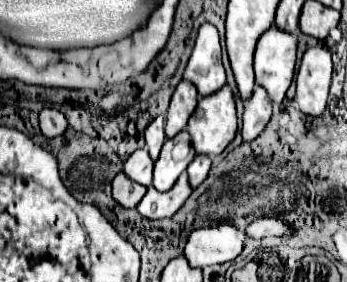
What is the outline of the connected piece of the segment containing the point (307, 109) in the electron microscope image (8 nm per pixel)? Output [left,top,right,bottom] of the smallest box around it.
[297,46,331,116]

